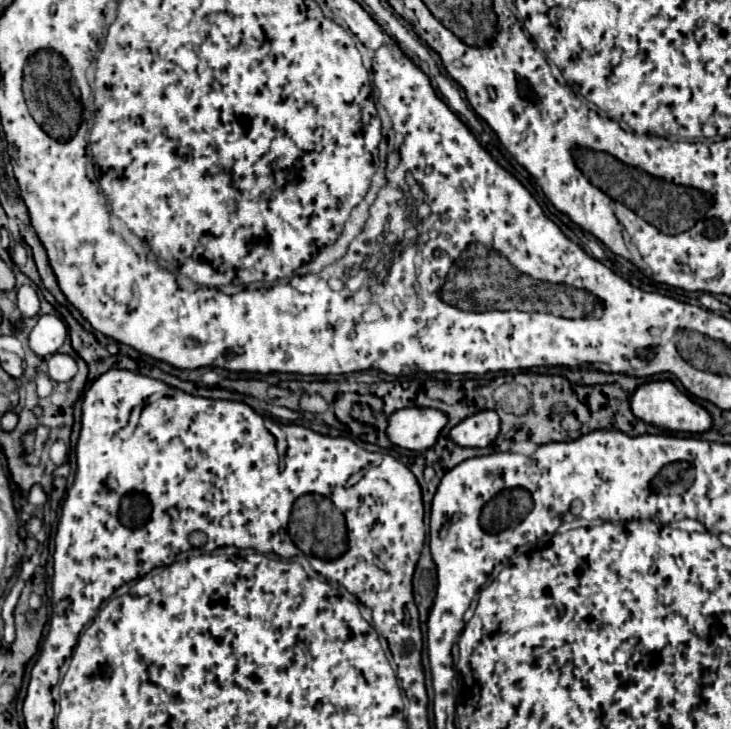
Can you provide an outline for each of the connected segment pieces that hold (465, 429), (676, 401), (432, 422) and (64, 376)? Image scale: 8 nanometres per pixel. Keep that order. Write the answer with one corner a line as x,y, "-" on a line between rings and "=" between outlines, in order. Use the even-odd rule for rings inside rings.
482,410
450,430
452,442
464,448
486,448
500,434
500,416
494,410
=
668,380
648,382
648,384
642,384
640,388
636,388
634,394
632,394
632,398
630,398
630,406
632,406
634,416
638,416
640,420
644,420
646,424
658,426
658,428
668,430
668,432
702,434
702,432
708,432
714,426
712,414
704,406
700,406
698,402
692,402
684,392
680,392
=
404,408
390,416
386,434
390,442
400,448
424,452
430,450
444,426
448,424
448,416
442,410
434,408
=
54,354
48,360
48,376
54,382
70,382
78,372
78,366
74,362
74,358
66,356
66,354

